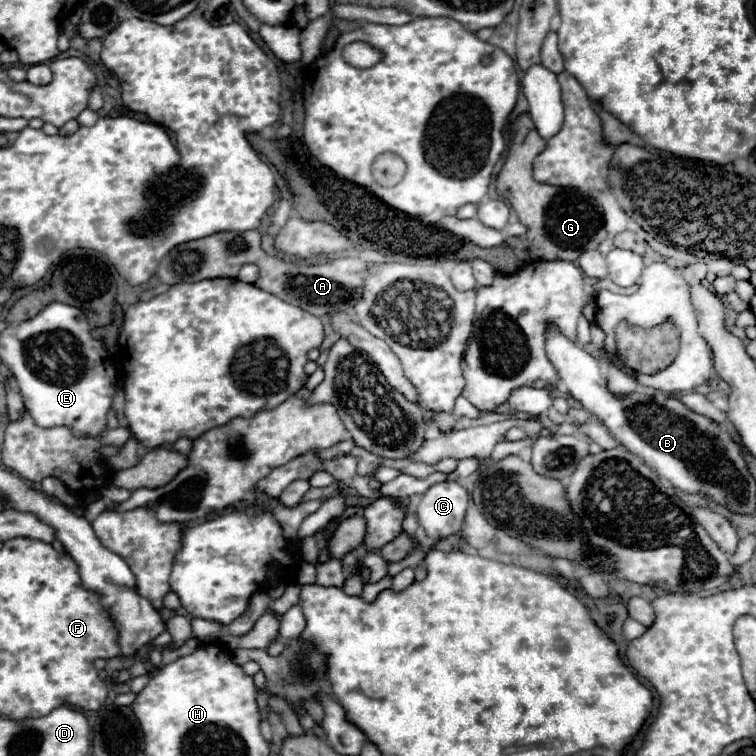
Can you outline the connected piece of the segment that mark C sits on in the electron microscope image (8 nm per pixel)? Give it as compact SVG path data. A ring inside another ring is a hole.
M438 482L430 486L416 510L420 526L430 538L458 534L468 508L468 492L458 482Z

